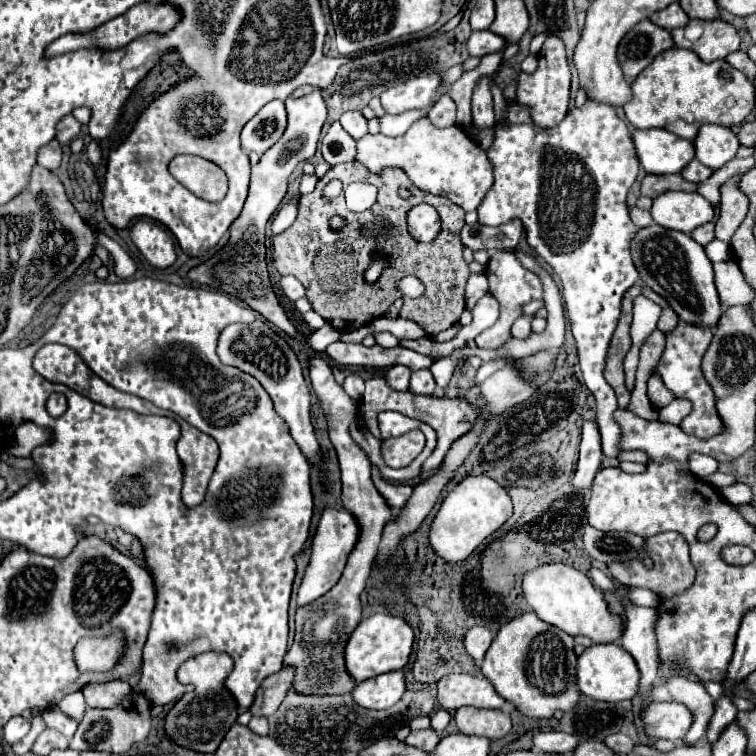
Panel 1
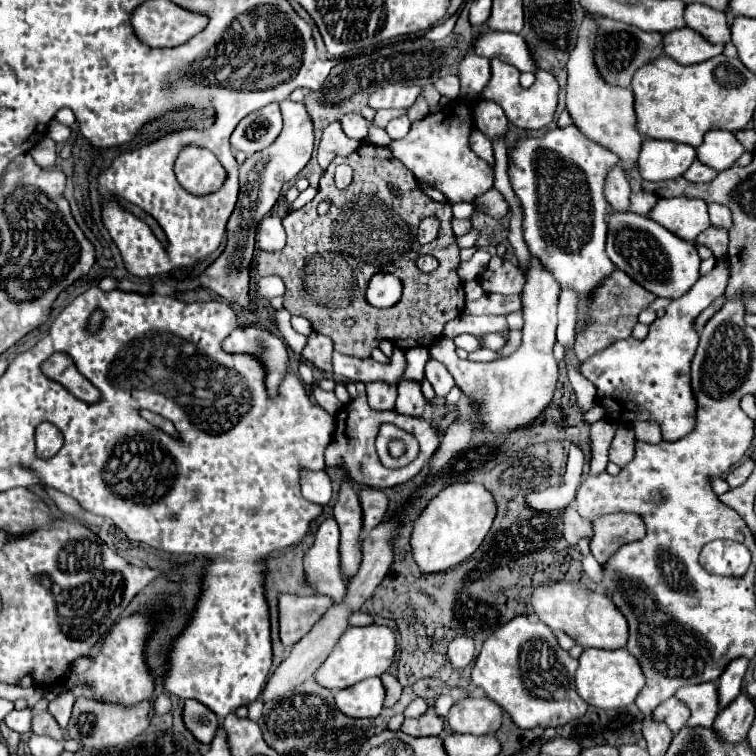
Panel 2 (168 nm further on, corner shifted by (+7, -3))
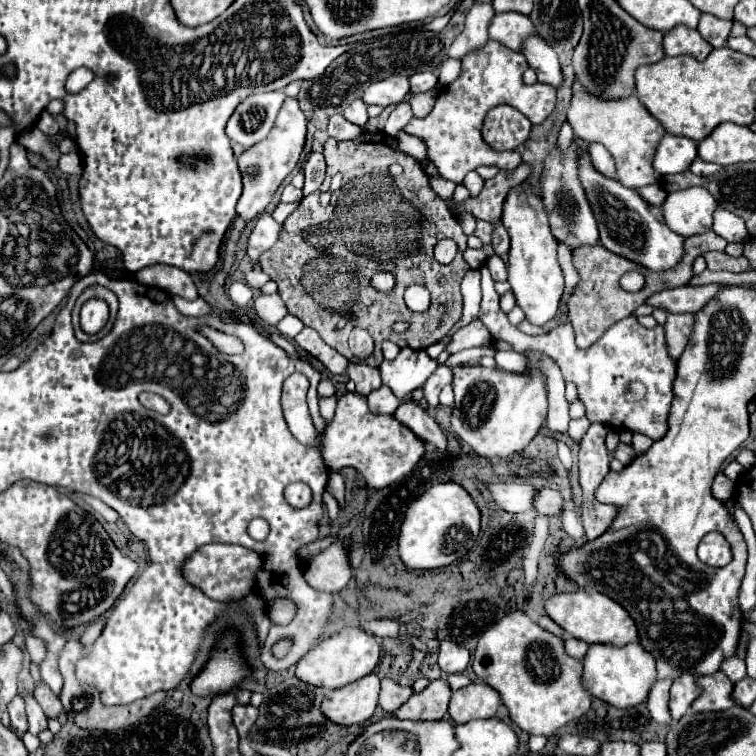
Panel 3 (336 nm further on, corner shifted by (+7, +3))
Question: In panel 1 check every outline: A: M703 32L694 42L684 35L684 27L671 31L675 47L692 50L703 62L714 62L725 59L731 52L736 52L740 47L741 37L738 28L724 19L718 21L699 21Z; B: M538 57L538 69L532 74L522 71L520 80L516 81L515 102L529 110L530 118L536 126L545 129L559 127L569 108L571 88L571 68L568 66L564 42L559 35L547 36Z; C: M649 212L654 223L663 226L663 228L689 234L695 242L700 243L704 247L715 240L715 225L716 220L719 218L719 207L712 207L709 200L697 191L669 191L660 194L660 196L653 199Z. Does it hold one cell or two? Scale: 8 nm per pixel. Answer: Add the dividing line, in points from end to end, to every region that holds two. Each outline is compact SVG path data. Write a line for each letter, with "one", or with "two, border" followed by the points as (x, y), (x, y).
A: one
B: one
C: two, border (715, 207), (712, 219), (696, 227), (690, 234)

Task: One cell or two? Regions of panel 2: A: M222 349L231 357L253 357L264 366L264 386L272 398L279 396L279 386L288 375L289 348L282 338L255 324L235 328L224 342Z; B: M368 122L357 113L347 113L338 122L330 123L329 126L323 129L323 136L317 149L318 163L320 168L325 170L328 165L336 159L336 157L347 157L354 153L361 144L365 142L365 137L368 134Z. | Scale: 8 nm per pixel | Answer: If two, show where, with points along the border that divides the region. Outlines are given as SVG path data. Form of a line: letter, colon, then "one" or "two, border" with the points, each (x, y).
A: one
B: two, border (338, 122), (340, 128), (348, 136), (362, 143)

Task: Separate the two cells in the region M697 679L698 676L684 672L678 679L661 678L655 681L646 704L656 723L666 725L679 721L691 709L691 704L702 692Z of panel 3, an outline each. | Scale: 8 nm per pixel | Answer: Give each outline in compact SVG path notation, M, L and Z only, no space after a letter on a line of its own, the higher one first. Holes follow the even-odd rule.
M687 672L674 679L668 702L672 722L679 721L691 709L693 701L701 695L702 690L697 679L698 676Z
M671 678L656 680L646 699L650 715L654 721L660 723L660 725L671 724L672 722L668 702L673 681Z

